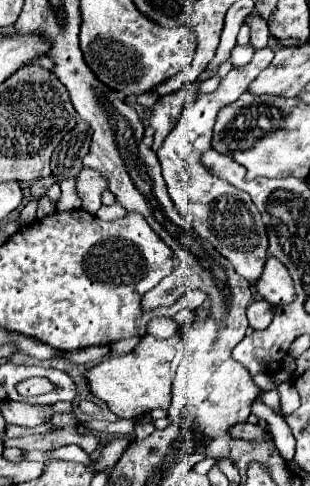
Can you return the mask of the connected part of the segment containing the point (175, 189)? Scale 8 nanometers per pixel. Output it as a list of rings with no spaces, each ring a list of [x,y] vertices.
[[[263,48],[255,50],[255,56],[251,64],[245,68],[233,68],[219,84],[219,88],[211,94],[201,94],[195,102],[189,102],[169,136],[165,136],[161,148],[157,150],[157,158],[161,164],[163,178],[167,182],[169,196],[179,210],[179,214],[193,224],[193,230],[209,240],[221,256],[225,256],[235,272],[243,276],[249,282],[255,282],[257,276],[263,272],[263,264],[267,258],[267,234],[265,224],[261,222],[261,214],[251,202],[251,196],[247,192],[241,192],[239,188],[233,188],[233,184],[221,180],[219,176],[213,176],[203,164],[201,164],[201,152],[211,148],[213,140],[213,122],[225,104],[235,102],[247,86],[267,68],[273,60],[273,50]]]

